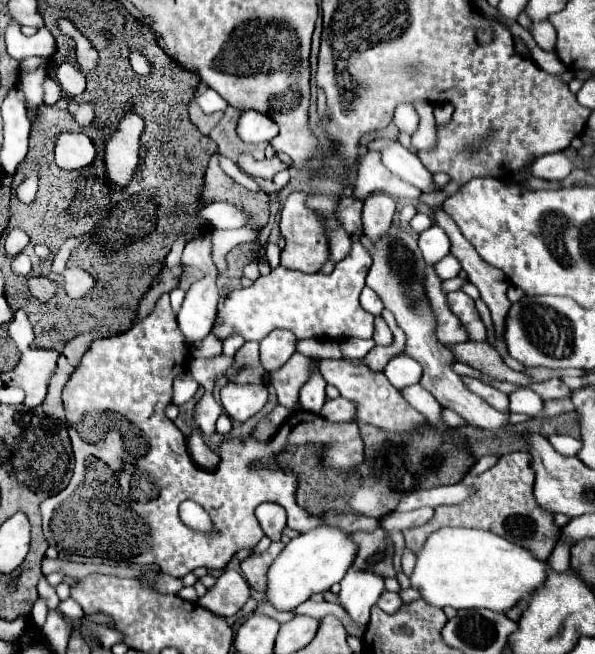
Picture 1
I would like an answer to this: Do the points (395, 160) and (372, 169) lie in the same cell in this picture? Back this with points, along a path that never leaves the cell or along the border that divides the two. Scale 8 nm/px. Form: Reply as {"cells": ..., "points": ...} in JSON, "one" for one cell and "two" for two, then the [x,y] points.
{"cells":"two","points":[[378,152],[380,154],[380,161],[386,169],[390,170],[390,173],[399,175],[403,180],[419,188],[422,193]]}

